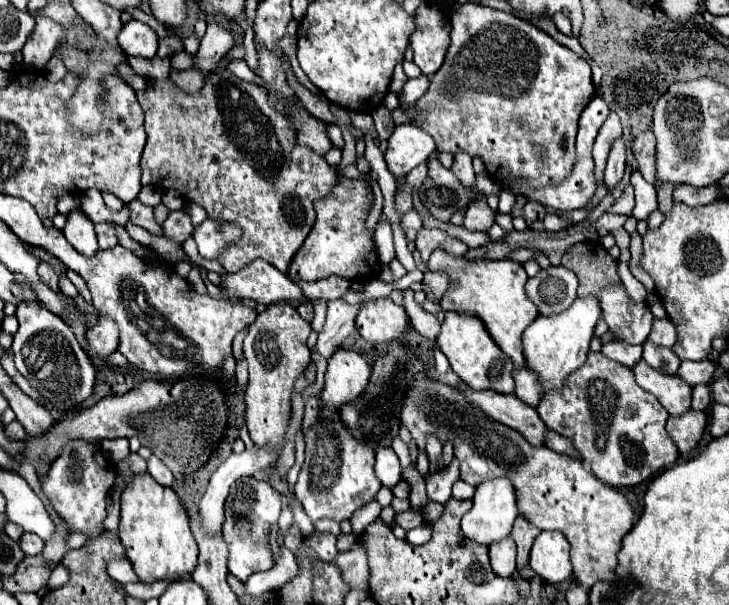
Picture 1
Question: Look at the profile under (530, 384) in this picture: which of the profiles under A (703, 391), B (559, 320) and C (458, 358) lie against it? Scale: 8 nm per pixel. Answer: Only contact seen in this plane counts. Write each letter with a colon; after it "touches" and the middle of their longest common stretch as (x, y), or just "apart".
A: apart
B: touches (538, 377)
C: touches (513, 380)

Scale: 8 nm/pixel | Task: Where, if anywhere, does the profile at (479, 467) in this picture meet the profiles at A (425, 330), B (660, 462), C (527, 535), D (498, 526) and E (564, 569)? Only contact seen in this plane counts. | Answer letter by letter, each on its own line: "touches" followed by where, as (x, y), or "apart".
A: apart
B: touches (598, 477)
C: touches (531, 522)
D: touches (515, 492)
E: touches (568, 543)

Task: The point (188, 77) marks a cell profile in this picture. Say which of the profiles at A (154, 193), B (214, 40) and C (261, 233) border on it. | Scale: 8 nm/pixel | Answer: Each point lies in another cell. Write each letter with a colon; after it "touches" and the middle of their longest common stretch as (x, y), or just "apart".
A: apart
B: touches (200, 69)
C: touches (184, 89)

